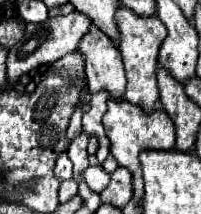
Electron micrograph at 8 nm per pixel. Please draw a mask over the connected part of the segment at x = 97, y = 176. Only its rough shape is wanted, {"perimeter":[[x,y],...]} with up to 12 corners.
{"perimeter":[[101,165],[87,167],[83,179],[93,191],[109,185],[109,175]]}

